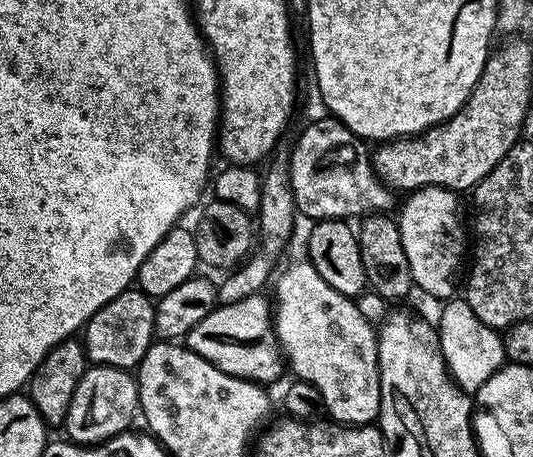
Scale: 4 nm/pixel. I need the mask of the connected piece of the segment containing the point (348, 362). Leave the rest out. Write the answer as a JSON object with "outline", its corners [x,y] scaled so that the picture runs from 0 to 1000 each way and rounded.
{"outline":[[[548,575],[525,597],[514,611],[514,713],[520,753],[550,823],[593,847],[606,897],[629,923],[704,928],[713,915],[707,718],[679,694],[666,652],[619,632],[585,575]]]}

